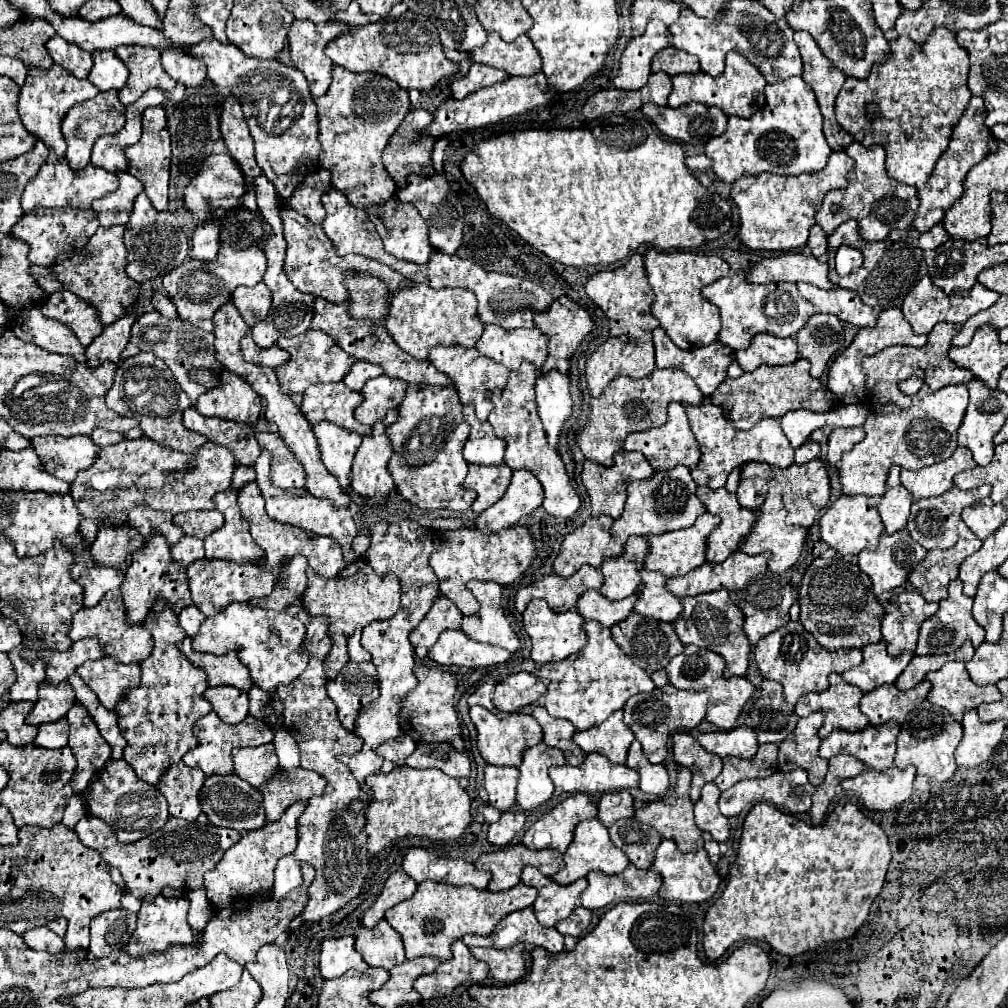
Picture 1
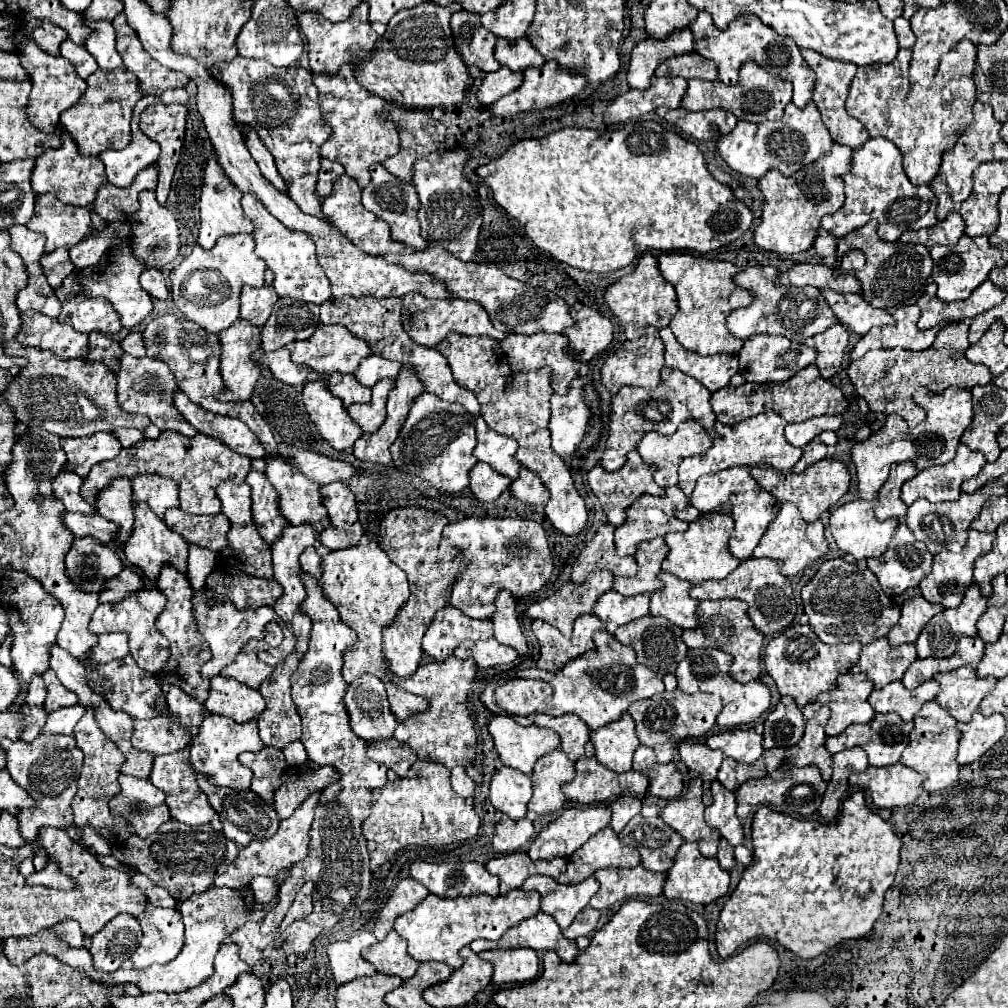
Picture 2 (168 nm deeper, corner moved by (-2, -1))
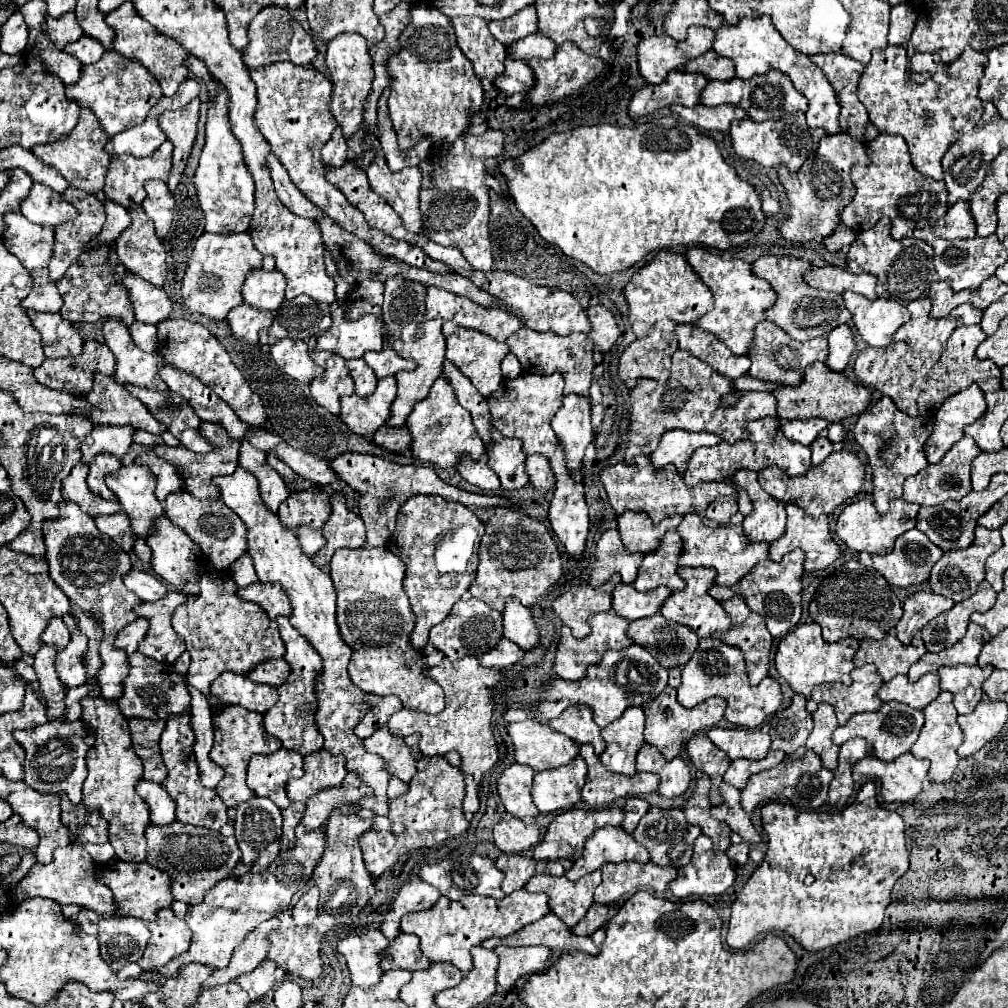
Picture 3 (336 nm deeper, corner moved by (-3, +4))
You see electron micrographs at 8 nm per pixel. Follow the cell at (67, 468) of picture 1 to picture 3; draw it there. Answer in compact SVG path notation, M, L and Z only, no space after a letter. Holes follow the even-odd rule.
M94 426L94 430L82 438L82 462L90 464L98 452L110 452L116 458L122 458L134 444L132 434L132 426Z

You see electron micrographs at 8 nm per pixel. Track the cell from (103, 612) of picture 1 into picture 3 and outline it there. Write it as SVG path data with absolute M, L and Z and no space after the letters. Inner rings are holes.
M168 592L166 598L160 598L156 602L142 602L136 606L136 614L142 618L148 618L150 628L144 638L144 642L138 646L138 650L154 658L158 662L174 664L174 660L186 650L184 640L180 634L172 628L172 614L174 610L184 604L188 598L180 592Z

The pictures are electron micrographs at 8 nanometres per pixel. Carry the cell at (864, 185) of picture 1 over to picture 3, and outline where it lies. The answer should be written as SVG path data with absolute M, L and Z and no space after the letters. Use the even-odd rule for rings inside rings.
M880 134L876 140L866 144L870 156L868 166L852 168L852 182L856 186L854 200L842 210L840 218L846 226L862 232L872 228L882 216L892 220L892 238L902 240L914 228L926 228L936 224L948 210L948 188L940 180L932 180L914 170L910 152L900 136Z

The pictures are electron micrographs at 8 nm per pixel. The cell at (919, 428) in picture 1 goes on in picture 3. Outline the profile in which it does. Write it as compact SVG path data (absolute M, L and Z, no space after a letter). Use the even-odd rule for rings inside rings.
M970 384L958 394L950 396L938 410L934 420L934 432L926 442L926 456L930 464L938 464L940 458L964 436L964 426L976 422L986 410L984 392Z

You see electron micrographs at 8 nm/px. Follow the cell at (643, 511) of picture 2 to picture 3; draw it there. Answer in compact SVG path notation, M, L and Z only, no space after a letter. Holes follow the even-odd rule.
M624 512L618 516L618 532L624 546L632 552L648 554L658 550L658 536L654 536L656 526L652 526L650 516L642 516L642 512Z

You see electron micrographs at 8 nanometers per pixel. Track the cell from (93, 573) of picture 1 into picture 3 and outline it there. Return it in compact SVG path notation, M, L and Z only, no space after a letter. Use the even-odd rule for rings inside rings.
M130 570L130 574L124 576L124 584L144 602L154 602L168 594L168 588L154 574L142 570Z

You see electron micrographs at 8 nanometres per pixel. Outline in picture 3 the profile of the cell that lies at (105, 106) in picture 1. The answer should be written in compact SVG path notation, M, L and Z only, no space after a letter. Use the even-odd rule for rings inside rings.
M110 50L96 64L82 66L80 80L72 86L66 86L66 96L76 100L80 106L90 108L108 136L114 136L130 126L144 122L148 110L160 100L162 90L160 84L154 80L148 68L140 66L140 62L124 58L122 54Z

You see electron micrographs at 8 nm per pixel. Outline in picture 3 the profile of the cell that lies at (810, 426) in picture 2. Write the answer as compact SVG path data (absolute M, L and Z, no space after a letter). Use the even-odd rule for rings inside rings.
M812 418L812 420L780 420L782 432L788 440L800 442L804 446L810 446L816 436L828 426L826 420L822 418Z

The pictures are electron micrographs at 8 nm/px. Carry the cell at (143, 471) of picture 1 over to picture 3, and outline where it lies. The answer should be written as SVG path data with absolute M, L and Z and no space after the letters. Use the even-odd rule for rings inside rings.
M202 422L200 426L200 432L202 436L206 436L214 446L216 450L214 452L208 452L208 454L194 454L192 450L184 448L184 446L178 446L178 448L170 448L170 446L156 446L156 448L146 448L146 446L132 446L130 452L120 460L122 464L130 464L134 462L136 454L140 454L142 450L154 450L156 454L160 454L162 458L166 458L176 470L182 472L182 480L184 480L184 486L186 490L190 490L190 494L194 494L196 498L200 500L216 500L220 498L220 490L214 486L212 478L214 476L222 476L222 474L232 474L238 466L238 448L240 448L240 442L232 442L232 438L228 438L228 432L220 426L220 424L212 424L212 422Z

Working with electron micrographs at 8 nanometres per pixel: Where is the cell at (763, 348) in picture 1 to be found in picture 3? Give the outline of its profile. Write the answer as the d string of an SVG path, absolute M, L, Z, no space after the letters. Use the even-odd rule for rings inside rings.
M762 322L756 326L756 338L754 338L754 348L750 350L750 376L760 378L760 380L772 380L772 382L782 382L786 386L798 386L804 380L804 370L808 364L816 360L826 360L828 356L828 342L826 338L814 338L808 342L798 342L794 338L788 338L780 326L772 322Z

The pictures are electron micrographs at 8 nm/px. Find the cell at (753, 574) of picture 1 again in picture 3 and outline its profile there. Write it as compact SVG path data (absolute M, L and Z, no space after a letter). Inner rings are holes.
M792 550L790 554L784 556L784 560L780 564L772 562L770 558L758 562L752 568L752 572L746 574L734 586L712 586L710 588L710 596L716 598L718 602L730 600L734 594L742 596L752 612L756 612L756 614L766 618L768 632L774 638L782 638L784 634L792 632L798 626L798 620L800 620L800 614L802 614L802 606L800 606L802 574L804 574L804 552L802 550Z

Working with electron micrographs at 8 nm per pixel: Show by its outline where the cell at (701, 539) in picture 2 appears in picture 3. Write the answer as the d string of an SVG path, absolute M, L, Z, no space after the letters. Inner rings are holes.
M686 514L682 524L678 526L680 536L684 538L684 554L680 558L680 566L708 566L718 572L716 584L722 586L734 586L738 580L742 580L760 560L768 558L768 546L766 542L750 542L746 534L742 532L742 526L720 526L720 528L706 528L702 524L702 518L696 514Z

